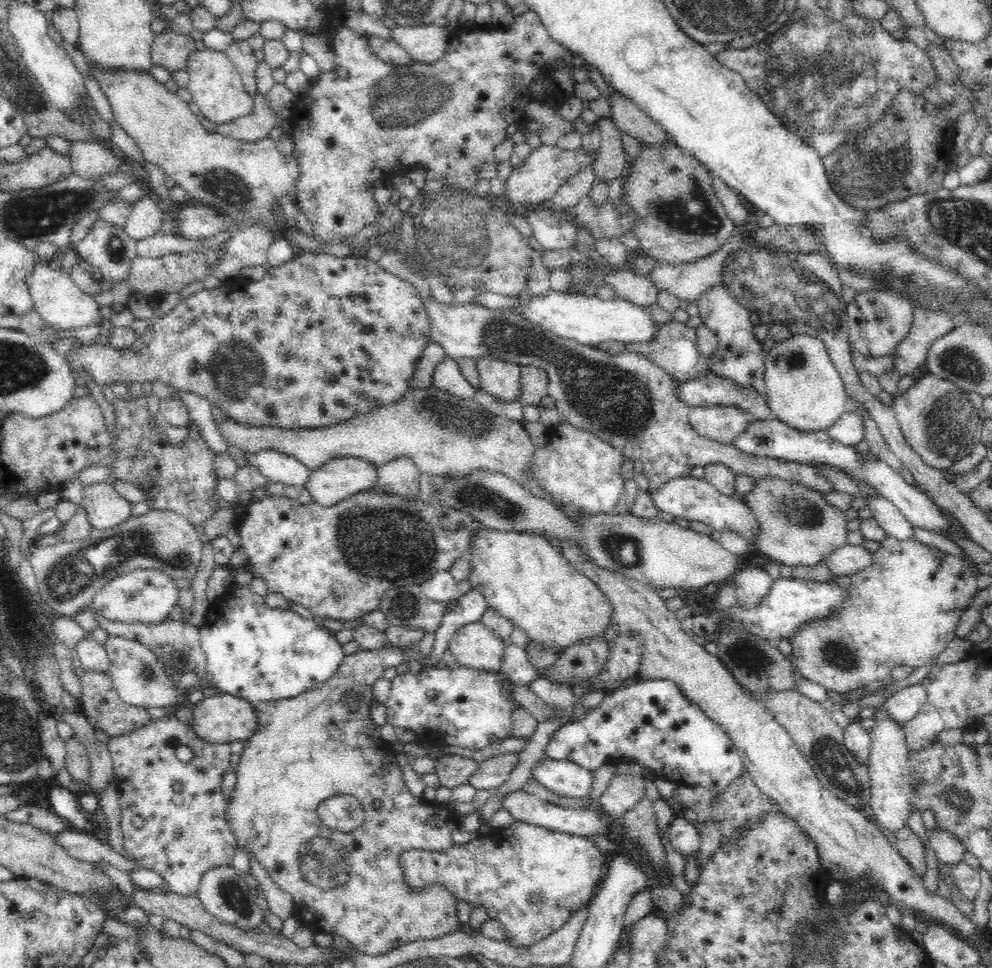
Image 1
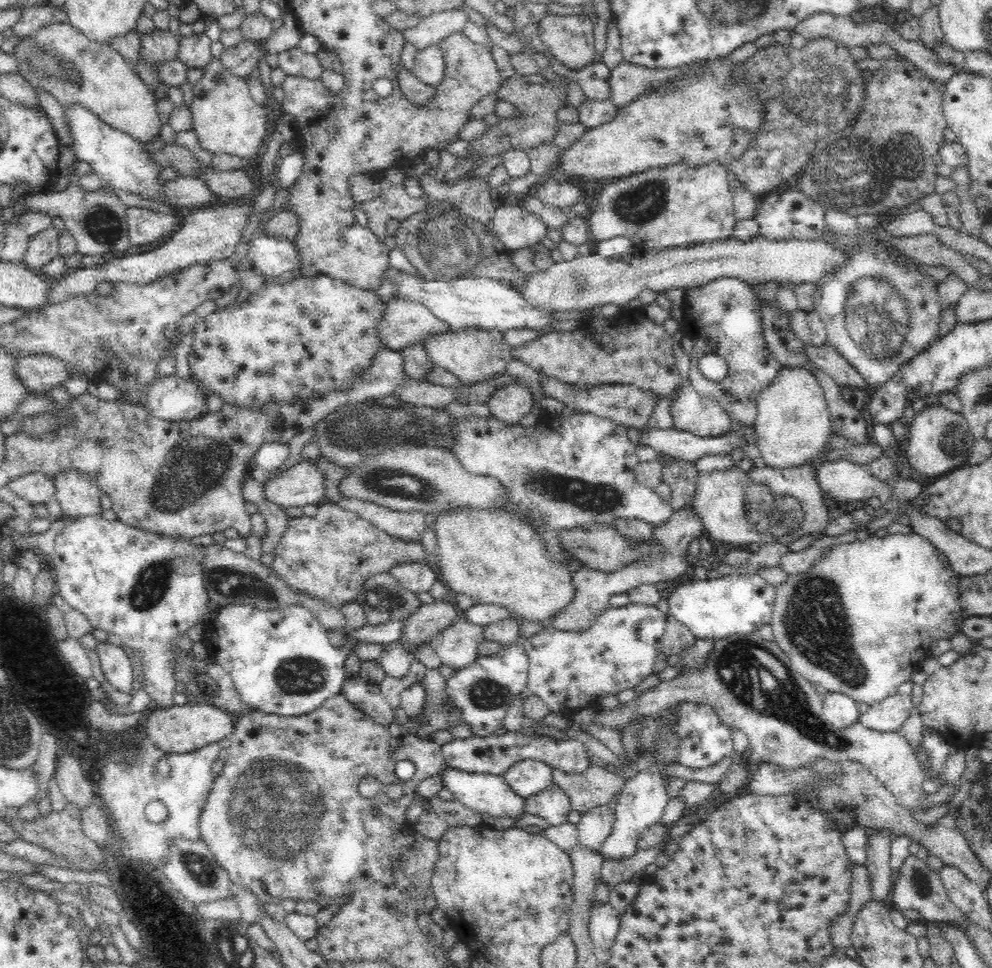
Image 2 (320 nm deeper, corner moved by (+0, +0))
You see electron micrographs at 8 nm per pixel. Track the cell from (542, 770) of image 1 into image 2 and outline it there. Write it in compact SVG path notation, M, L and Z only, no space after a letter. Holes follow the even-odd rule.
M534 759L513 764L502 777L518 796L524 798L538 795L553 782L551 767Z

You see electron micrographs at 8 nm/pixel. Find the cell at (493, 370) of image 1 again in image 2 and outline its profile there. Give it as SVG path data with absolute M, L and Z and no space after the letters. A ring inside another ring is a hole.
M465 328L441 332L428 336L423 340L422 345L435 366L448 369L466 384L484 382L497 374L504 373L513 358L511 353L513 348L508 345L504 333L500 331Z

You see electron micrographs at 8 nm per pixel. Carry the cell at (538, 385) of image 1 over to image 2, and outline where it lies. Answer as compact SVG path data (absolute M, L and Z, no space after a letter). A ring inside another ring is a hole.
M517 381L496 388L488 400L491 417L508 425L521 424L526 414L530 413L534 401L529 386Z

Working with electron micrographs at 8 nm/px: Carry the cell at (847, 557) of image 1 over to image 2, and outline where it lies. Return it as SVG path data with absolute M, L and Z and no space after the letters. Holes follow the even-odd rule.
M857 529L847 531L846 534L838 537L824 537L818 538L812 546L809 546L805 550L800 552L787 553L779 562L779 566L782 570L786 571L786 574L793 575L808 570L818 559L821 559L832 546L838 546L838 544L852 542L856 540Z

